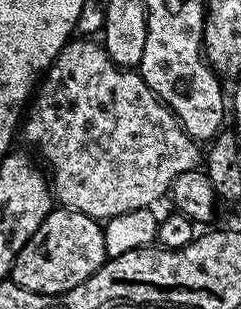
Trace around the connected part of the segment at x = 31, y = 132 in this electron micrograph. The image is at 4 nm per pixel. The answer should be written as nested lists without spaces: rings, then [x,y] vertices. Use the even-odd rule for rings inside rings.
[[[72,39],[67,42],[66,47],[59,52],[55,64],[43,74],[29,104],[25,109],[25,116],[21,121],[21,137],[24,137],[33,148],[34,152],[41,158],[46,172],[49,174],[49,184],[54,200],[62,208],[72,209],[78,213],[84,213],[96,219],[106,219],[125,215],[129,211],[138,209],[150,209],[162,197],[166,198],[171,191],[171,184],[177,179],[177,175],[185,175],[185,171],[193,171],[201,165],[201,145],[185,132],[181,123],[176,119],[171,108],[151,90],[145,83],[145,79],[135,69],[121,69],[109,59],[102,44],[95,39]]]

